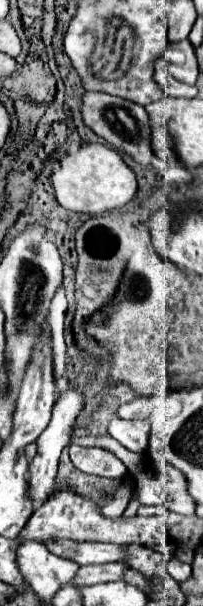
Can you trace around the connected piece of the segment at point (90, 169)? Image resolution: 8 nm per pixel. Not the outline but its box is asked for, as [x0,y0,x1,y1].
[51,144,137,216]

